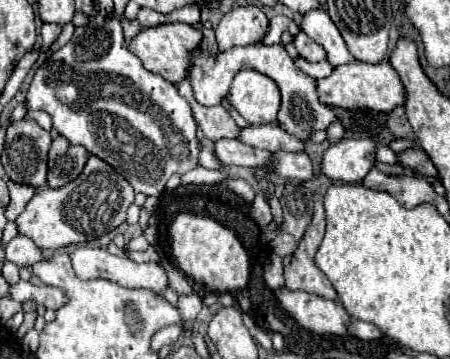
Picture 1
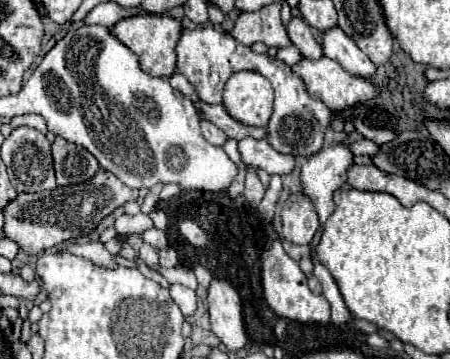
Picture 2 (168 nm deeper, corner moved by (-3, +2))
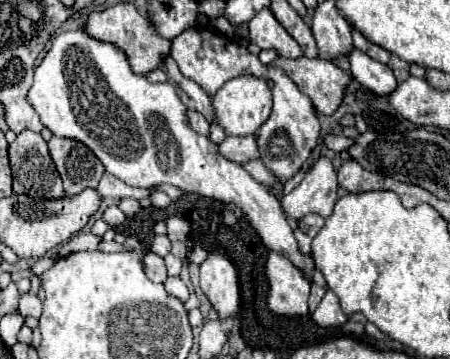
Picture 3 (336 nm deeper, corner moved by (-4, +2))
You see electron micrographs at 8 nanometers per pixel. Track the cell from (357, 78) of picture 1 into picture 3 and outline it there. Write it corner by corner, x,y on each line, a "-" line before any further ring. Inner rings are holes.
278,58
272,66
280,66
296,86
310,96
318,114
332,114
344,100
344,90
352,82
352,76
338,68
332,60
322,58

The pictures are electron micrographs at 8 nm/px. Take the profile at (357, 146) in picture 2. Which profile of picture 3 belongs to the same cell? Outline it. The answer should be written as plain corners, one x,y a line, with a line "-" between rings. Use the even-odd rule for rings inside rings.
326,136
324,138
324,144
330,148
330,150
334,150
334,152
342,152
342,150
348,150
352,144
354,144
354,140
352,138
346,138
346,136

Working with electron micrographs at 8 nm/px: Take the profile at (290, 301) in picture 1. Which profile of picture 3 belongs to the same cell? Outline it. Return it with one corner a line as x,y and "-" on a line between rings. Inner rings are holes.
270,252
266,260
266,276
268,276
268,308
278,316
306,316
308,310
308,294
310,294
310,280
298,270
286,256
278,252

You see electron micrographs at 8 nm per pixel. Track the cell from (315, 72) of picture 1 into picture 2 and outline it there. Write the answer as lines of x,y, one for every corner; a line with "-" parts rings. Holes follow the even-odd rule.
289,46
289,48
281,48
281,50
277,50
277,58
279,58
281,62
293,66
293,64
297,64
303,56
301,56
301,52
299,52
295,46

